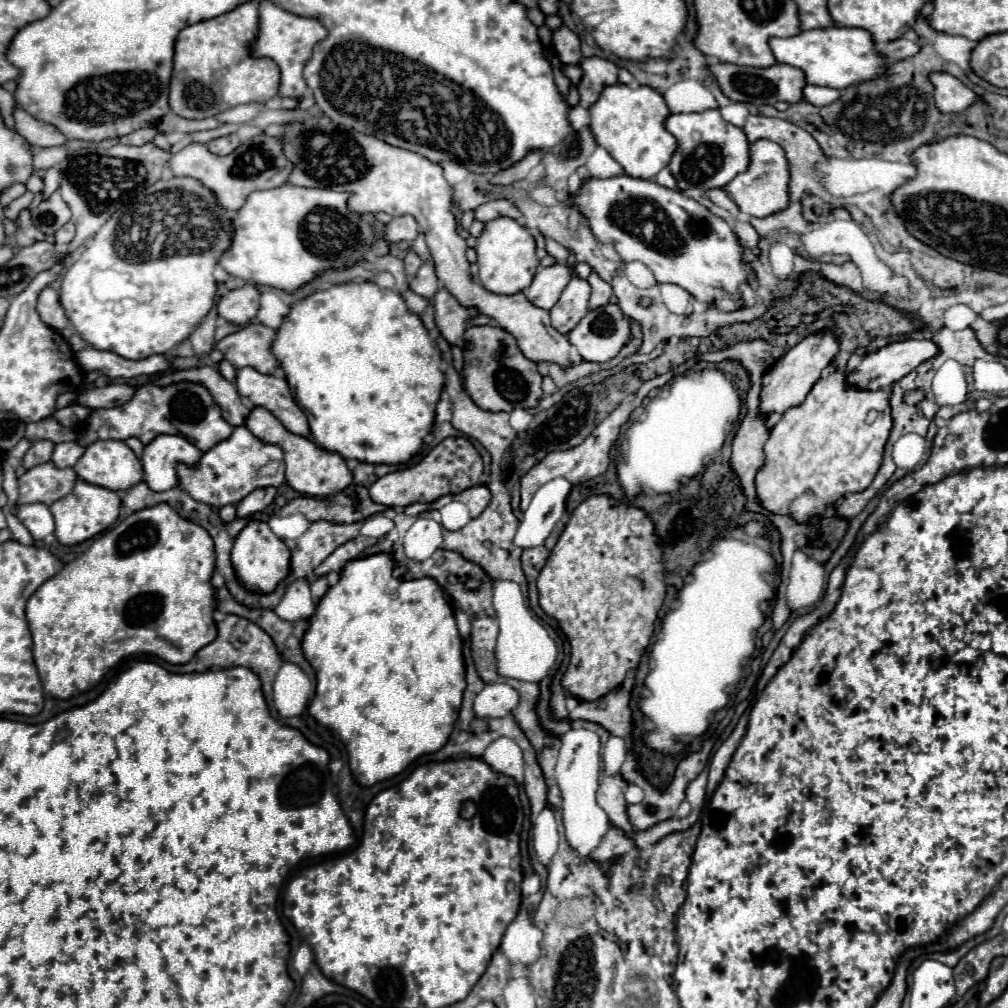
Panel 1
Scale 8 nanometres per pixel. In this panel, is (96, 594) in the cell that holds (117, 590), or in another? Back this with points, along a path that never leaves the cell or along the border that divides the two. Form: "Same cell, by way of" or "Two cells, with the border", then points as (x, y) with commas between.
Same cell, by way of (109, 586)

